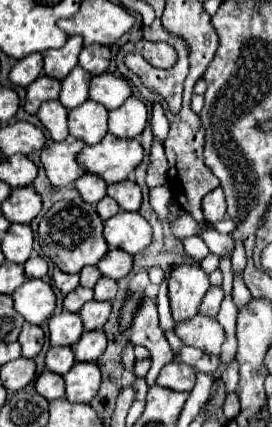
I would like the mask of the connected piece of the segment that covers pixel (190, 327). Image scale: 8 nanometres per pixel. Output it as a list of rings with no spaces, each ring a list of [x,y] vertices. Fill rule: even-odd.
[[[196,315],[188,321],[177,323],[175,333],[184,344],[206,353],[220,353],[224,343],[224,329],[210,315]]]

